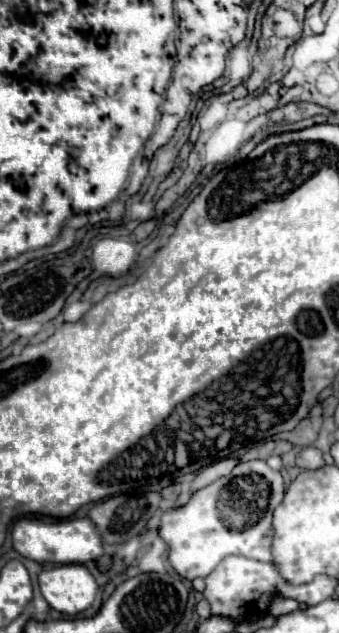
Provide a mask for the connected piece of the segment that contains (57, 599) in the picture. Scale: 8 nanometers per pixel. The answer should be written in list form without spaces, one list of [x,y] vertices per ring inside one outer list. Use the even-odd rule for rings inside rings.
[[[84,565],[48,567],[40,573],[42,595],[48,605],[64,615],[78,615],[86,611],[96,597],[98,585]]]

